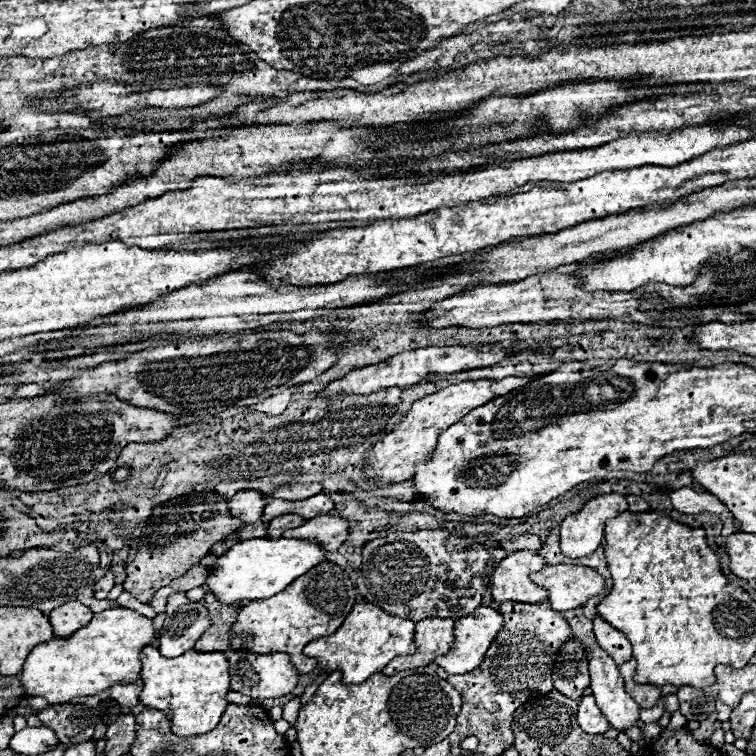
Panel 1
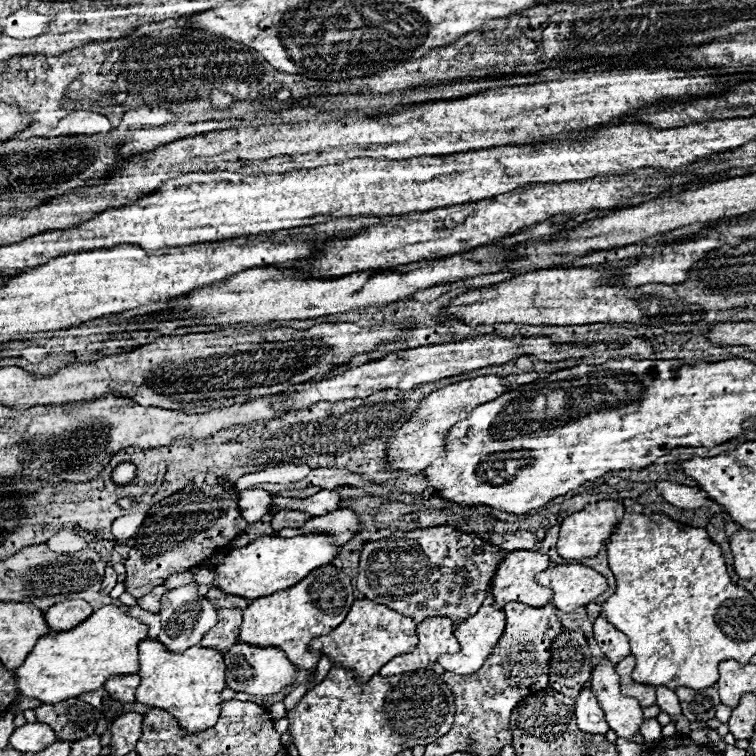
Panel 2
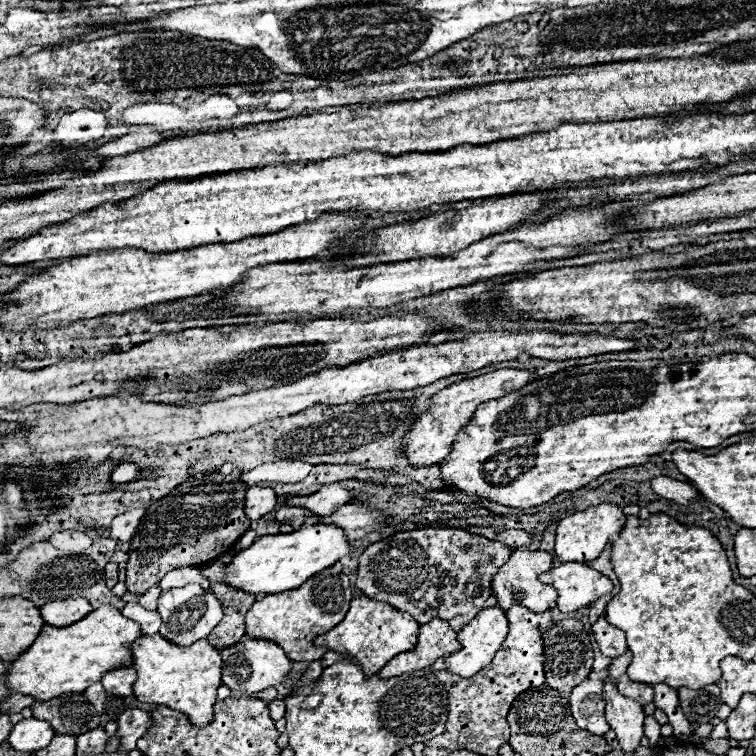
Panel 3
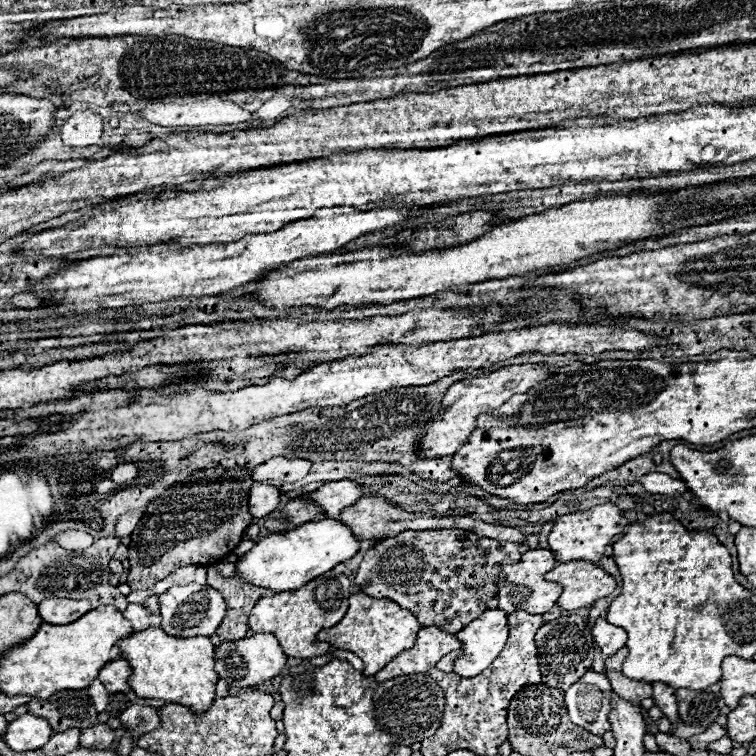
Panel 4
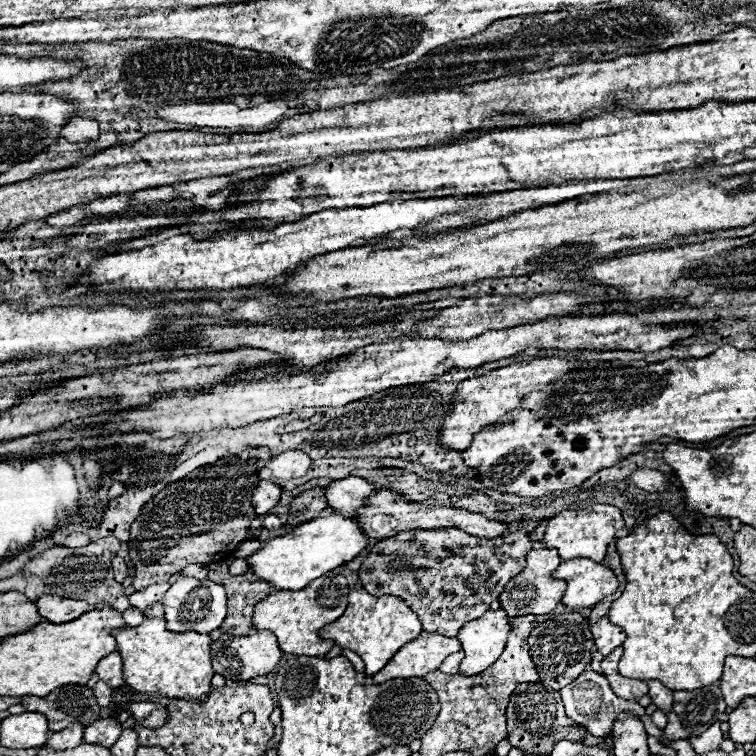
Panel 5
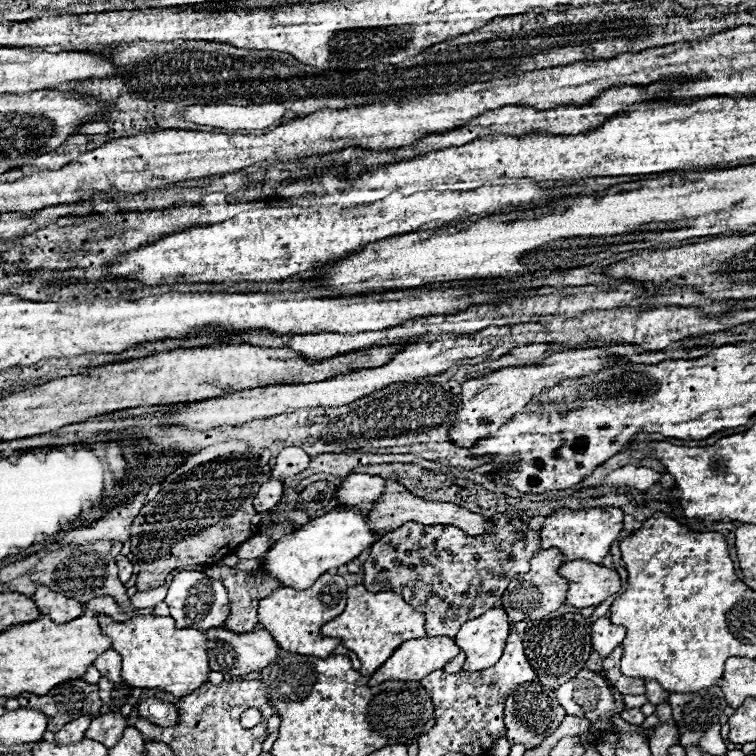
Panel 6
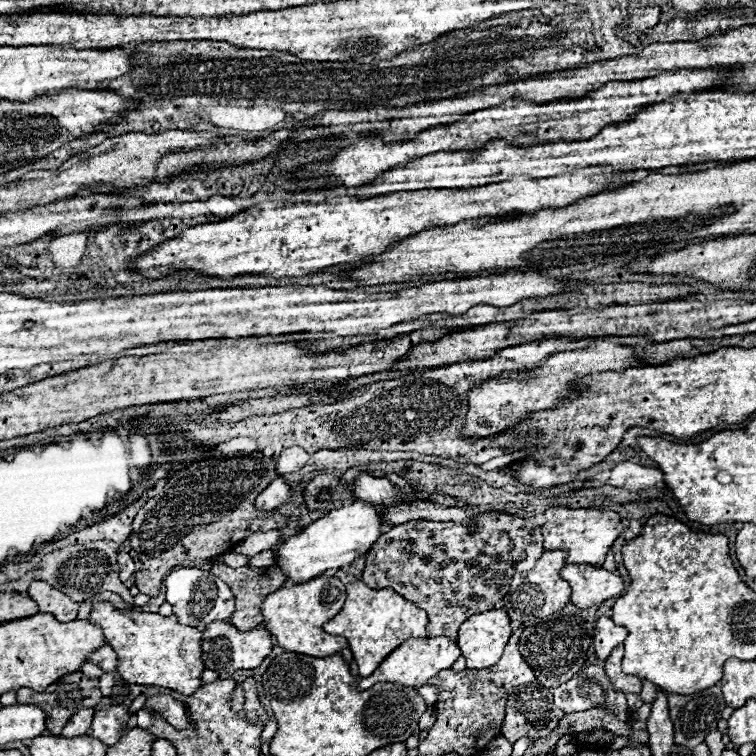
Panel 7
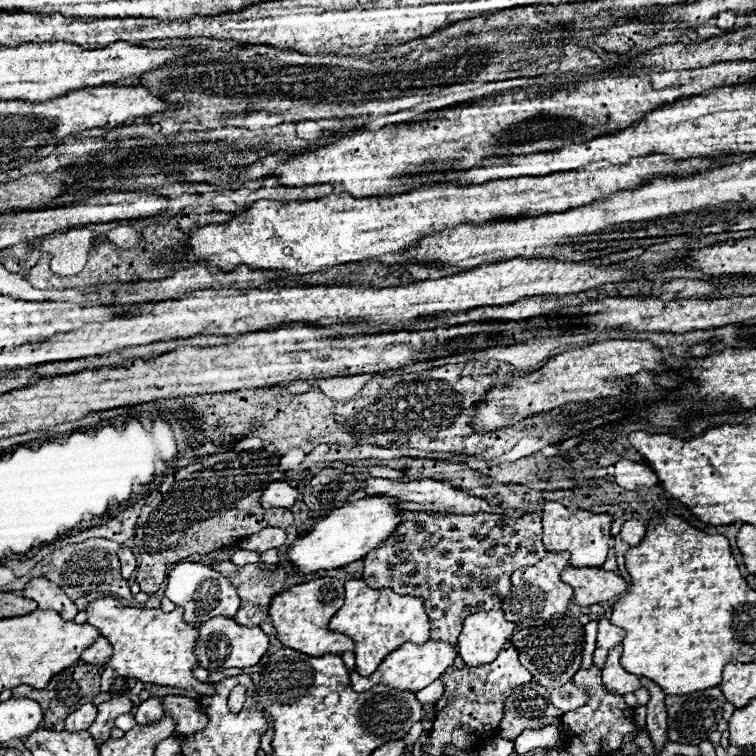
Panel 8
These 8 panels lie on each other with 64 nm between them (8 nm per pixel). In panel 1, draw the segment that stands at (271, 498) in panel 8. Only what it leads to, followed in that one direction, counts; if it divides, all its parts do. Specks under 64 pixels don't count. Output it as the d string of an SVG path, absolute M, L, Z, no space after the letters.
M256 490L236 492L228 500L228 506L230 506L232 516L234 518L240 518L246 524L258 522L260 516L262 516L262 512L264 512L264 506L266 506L266 502L262 498L264 498L264 494L262 492L256 492Z

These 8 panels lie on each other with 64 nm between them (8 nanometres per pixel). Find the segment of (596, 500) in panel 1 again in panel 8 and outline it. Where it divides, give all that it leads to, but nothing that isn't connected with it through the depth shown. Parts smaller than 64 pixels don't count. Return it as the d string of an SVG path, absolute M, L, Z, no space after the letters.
M548 502L542 510L542 540L548 552L570 552L570 566L602 566L610 548L610 528L614 518L610 514L594 514L588 510L572 510L558 502Z

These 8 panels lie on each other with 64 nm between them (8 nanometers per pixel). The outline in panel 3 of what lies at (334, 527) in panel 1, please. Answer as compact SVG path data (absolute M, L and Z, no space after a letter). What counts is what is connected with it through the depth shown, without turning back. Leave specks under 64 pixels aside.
M344 504L332 516L320 518L318 524L336 524L338 528L344 528L344 532L348 532L348 540L360 540L368 532L386 526L380 518L380 512L368 510L362 504Z

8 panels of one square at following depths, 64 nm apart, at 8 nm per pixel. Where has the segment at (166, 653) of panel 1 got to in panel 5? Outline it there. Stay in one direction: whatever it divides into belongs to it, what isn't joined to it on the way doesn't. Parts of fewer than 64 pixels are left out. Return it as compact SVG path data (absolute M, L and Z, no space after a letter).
M178 578L162 596L160 604L164 606L166 628L170 632L210 634L218 630L226 618L226 592L220 584L212 584L210 580L200 582L196 578Z

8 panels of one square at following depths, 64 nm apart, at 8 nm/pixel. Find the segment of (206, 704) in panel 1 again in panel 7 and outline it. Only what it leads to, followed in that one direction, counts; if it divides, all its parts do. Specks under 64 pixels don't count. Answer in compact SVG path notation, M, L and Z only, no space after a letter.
M110 602L94 604L90 620L104 630L104 638L118 654L118 674L128 684L162 686L190 696L202 686L202 632L178 624L178 618L152 612L122 612Z

